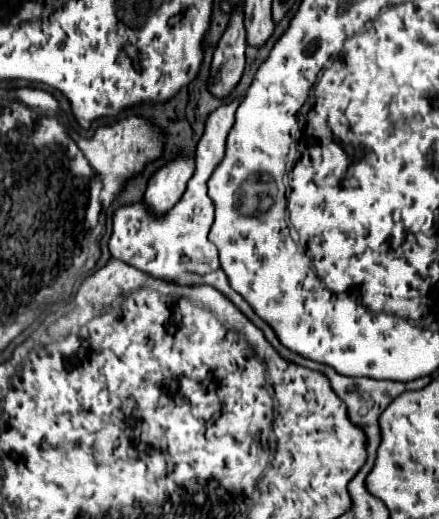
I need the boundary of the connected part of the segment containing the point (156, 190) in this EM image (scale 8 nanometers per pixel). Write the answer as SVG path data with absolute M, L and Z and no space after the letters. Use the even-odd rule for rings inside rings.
M177 157L165 167L161 167L147 185L145 191L145 205L151 213L165 215L185 193L185 185L195 171L193 157Z

